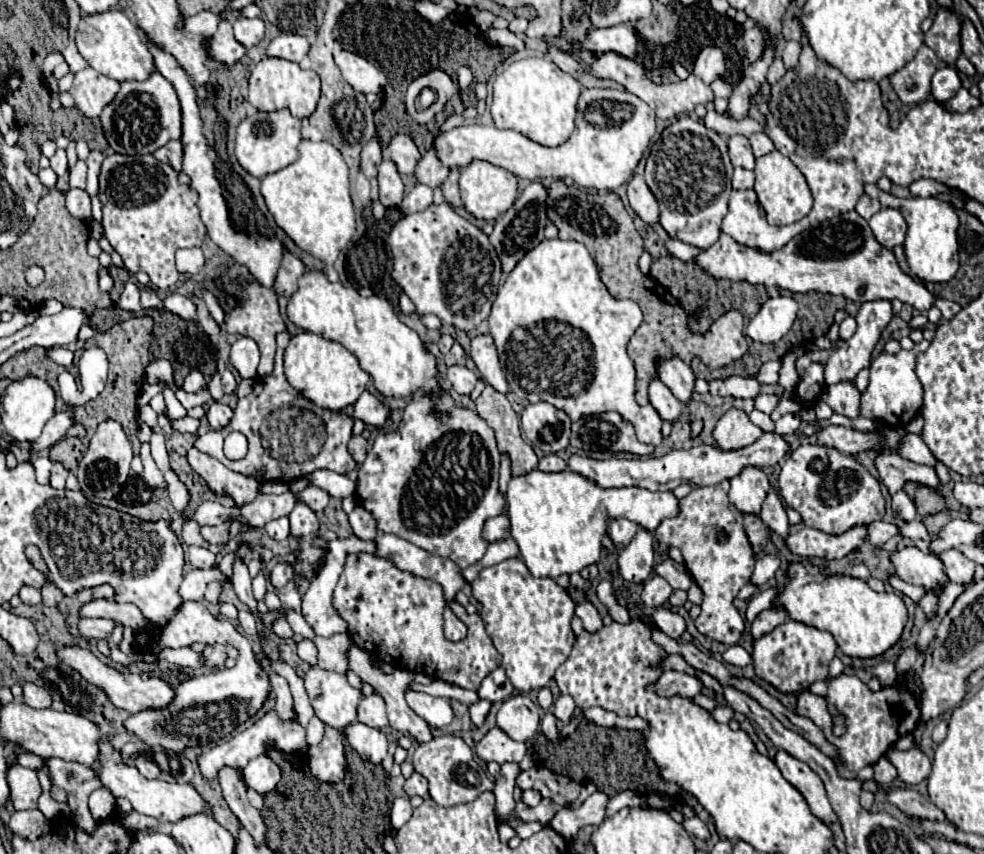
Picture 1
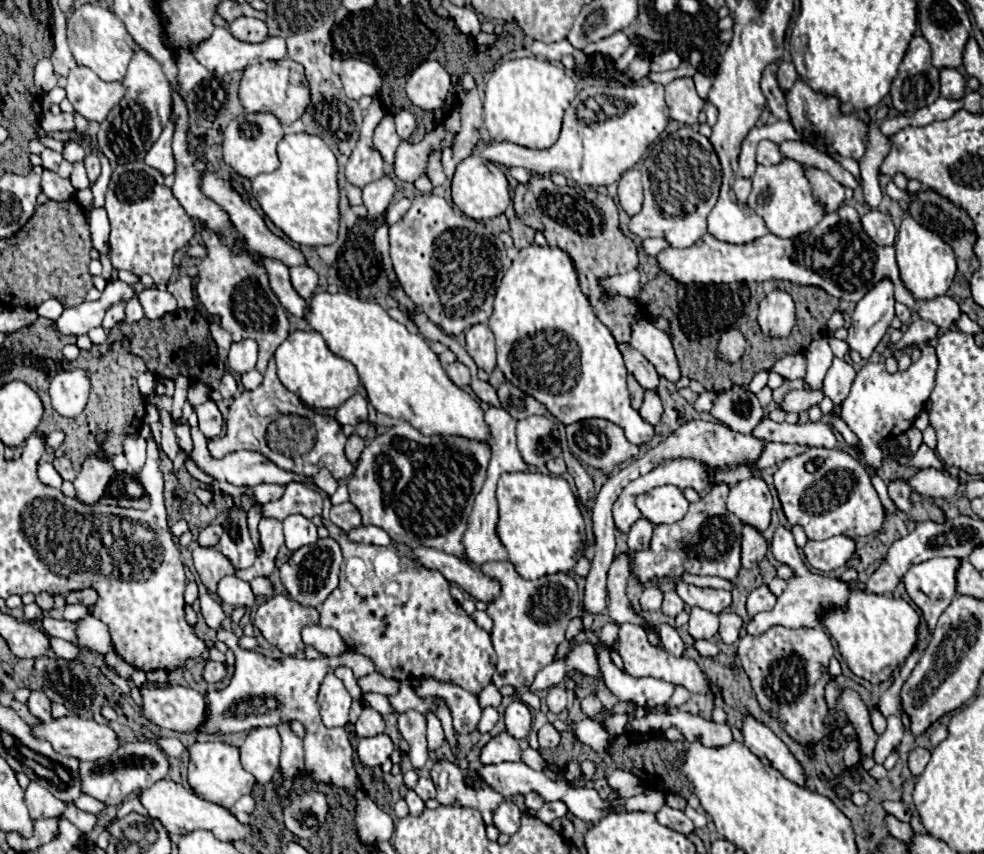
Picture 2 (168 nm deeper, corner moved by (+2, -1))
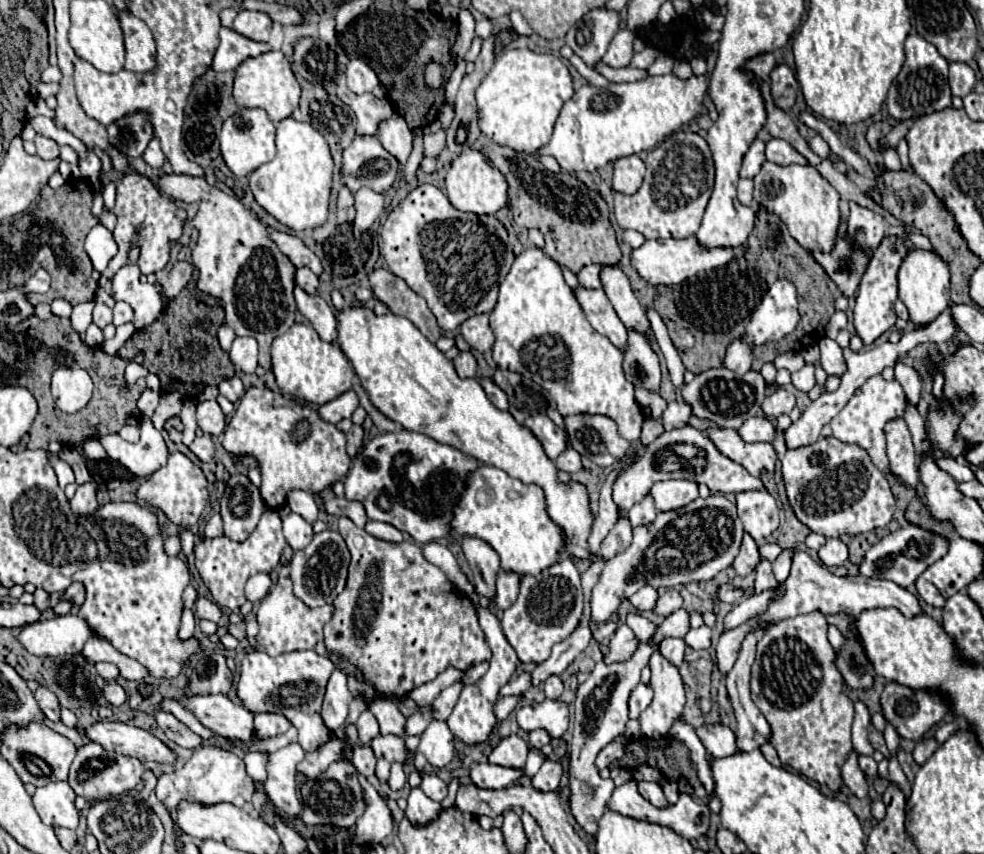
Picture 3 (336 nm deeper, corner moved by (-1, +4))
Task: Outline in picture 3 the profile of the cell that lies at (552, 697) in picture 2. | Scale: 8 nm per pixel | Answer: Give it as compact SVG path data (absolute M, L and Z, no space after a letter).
M549 677L547 681L545 681L545 695L547 695L547 699L559 699L561 697L561 693L563 693L563 681L559 679L559 677Z

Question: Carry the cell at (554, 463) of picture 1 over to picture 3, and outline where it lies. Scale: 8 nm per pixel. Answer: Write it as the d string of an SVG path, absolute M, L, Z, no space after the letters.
M567 447L567 449L555 459L555 465L557 465L557 469L561 469L561 471L577 473L577 471L581 469L581 455L579 455L575 449Z

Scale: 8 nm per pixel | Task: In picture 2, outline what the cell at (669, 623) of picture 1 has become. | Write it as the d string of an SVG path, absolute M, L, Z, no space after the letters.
M662 624L658 628L658 634L660 634L660 640L662 640L662 648L672 654L672 656L682 656L684 654L684 642L682 638L678 636L676 628L674 626L668 626L668 624Z

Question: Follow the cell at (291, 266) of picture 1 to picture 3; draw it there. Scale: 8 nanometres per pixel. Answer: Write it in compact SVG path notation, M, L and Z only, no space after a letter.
M309 267L297 269L295 281L297 281L297 285L299 285L305 293L309 293L309 295L315 295L315 291L317 291L317 287L319 287L319 279L317 279L317 275L315 275Z

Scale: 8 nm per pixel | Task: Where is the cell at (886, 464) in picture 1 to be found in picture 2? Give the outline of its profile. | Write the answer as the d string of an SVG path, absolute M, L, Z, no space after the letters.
M936 468L918 470L908 480L908 484L922 496L932 496L932 498L952 498L958 492L958 482L950 476L944 476Z

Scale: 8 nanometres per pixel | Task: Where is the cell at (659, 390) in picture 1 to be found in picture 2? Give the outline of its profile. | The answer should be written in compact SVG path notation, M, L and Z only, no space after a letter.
M618 344L618 350L624 356L624 364L626 364L628 372L632 372L636 376L638 384L642 388L656 390L656 386L658 386L658 372L656 372L656 368L640 352L636 352L630 344Z

